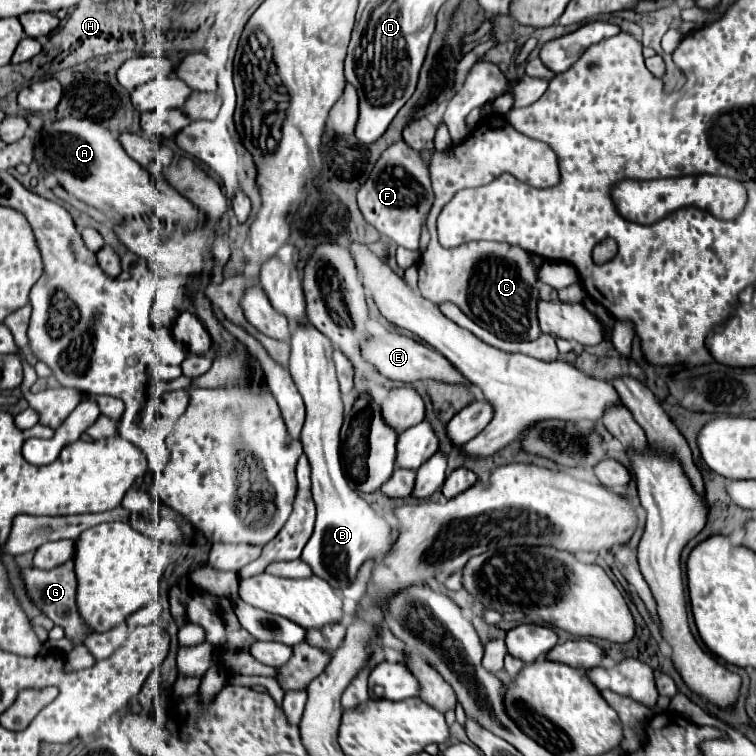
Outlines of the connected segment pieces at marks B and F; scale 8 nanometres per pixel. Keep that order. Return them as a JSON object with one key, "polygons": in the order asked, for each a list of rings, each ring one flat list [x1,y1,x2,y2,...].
{"polygons":[[[298,329,292,333,290,351,290,375,306,405,306,423,302,429,302,447,312,467,312,495,318,509,316,525,310,541,302,551,302,561,312,567,312,573,330,581,334,589,344,589,356,577,360,565,388,551,394,535,388,523,374,515,370,505,348,487,348,481,340,465,340,427,342,427,342,399,338,379,332,363,332,343,326,335,310,329]],[[404,141,390,145,376,161,366,185,358,191,358,205,364,219,378,229,380,235,392,239,400,247,418,251,422,223,434,205,434,189,430,181,430,169,422,161,422,155]]]}

